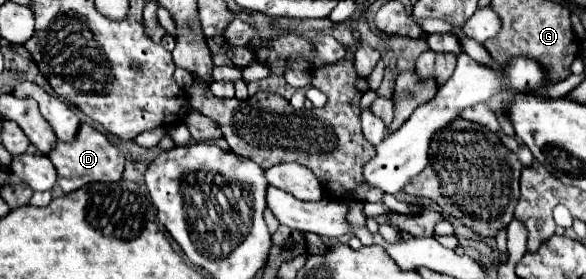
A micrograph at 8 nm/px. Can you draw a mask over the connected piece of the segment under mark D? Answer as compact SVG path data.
M81 123L77 135L71 141L57 139L51 151L47 153L47 157L53 161L57 169L57 185L65 193L75 191L91 181L119 181L123 173L123 165L125 165L123 153L115 145L111 145L101 131L93 129L87 123Z

